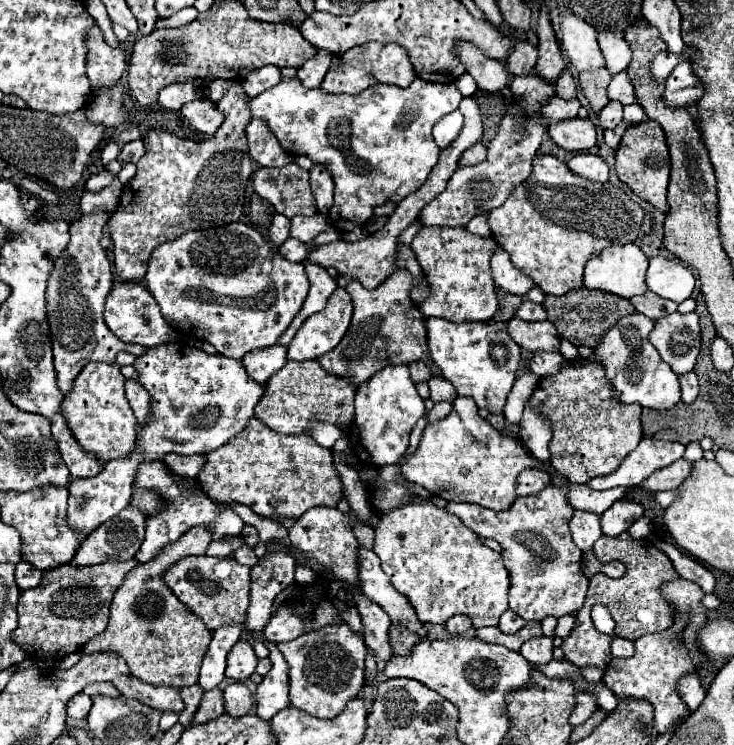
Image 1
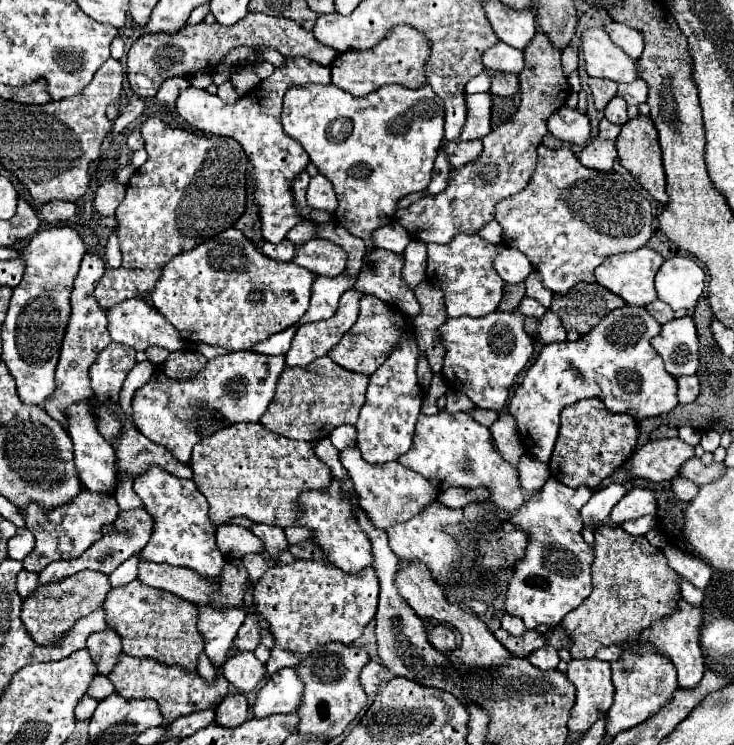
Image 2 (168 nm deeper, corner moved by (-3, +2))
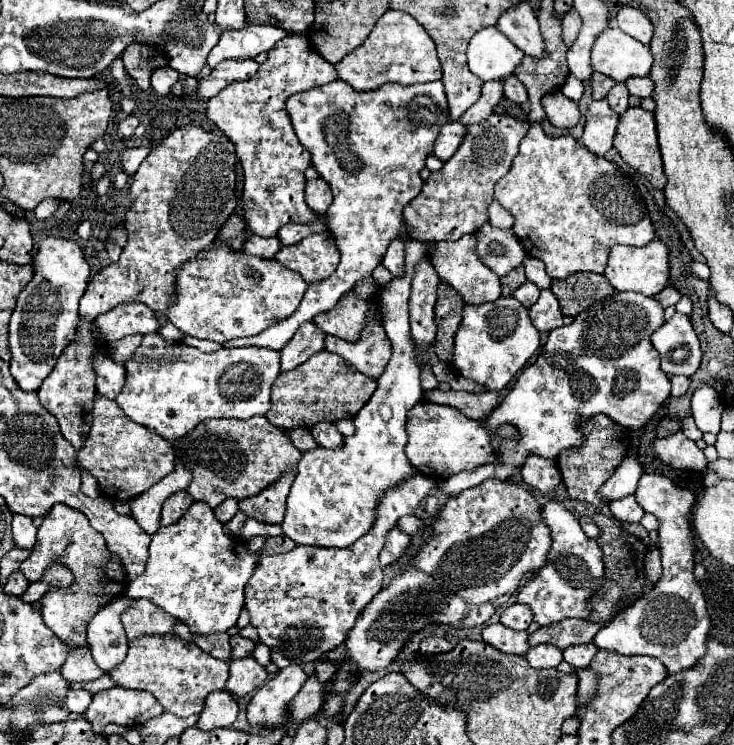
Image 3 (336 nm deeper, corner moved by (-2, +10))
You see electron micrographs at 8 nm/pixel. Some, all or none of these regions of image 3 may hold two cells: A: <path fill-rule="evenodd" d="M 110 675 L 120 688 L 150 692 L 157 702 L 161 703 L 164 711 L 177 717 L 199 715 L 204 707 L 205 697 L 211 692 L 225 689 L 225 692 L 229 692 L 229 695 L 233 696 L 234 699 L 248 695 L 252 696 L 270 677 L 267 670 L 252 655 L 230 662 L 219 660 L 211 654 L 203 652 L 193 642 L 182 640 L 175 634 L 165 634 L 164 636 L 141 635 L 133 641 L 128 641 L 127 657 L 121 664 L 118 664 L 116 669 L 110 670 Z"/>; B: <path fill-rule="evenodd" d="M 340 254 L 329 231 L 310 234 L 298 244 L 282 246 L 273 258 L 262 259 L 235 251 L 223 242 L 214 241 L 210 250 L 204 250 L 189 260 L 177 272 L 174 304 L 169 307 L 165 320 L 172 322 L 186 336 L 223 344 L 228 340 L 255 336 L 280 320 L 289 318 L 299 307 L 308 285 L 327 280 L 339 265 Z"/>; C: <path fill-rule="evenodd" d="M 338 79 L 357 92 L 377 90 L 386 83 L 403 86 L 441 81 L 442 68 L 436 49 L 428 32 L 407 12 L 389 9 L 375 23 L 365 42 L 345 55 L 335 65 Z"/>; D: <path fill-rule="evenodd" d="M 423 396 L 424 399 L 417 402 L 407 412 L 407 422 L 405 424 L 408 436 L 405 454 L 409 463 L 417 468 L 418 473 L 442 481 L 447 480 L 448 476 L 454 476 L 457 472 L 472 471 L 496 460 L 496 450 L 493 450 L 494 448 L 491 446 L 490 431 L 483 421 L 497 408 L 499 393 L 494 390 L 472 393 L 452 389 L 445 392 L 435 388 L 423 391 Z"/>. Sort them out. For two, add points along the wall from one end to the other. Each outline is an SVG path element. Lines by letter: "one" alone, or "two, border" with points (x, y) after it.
A: two, border (230, 662), (228, 676), (224, 684), (225, 688)
B: two, border (271, 259), (282, 263), (288, 269), (294, 271), (307, 285)
C: one
D: two, border (424, 399), (455, 407), (468, 417), (482, 422)

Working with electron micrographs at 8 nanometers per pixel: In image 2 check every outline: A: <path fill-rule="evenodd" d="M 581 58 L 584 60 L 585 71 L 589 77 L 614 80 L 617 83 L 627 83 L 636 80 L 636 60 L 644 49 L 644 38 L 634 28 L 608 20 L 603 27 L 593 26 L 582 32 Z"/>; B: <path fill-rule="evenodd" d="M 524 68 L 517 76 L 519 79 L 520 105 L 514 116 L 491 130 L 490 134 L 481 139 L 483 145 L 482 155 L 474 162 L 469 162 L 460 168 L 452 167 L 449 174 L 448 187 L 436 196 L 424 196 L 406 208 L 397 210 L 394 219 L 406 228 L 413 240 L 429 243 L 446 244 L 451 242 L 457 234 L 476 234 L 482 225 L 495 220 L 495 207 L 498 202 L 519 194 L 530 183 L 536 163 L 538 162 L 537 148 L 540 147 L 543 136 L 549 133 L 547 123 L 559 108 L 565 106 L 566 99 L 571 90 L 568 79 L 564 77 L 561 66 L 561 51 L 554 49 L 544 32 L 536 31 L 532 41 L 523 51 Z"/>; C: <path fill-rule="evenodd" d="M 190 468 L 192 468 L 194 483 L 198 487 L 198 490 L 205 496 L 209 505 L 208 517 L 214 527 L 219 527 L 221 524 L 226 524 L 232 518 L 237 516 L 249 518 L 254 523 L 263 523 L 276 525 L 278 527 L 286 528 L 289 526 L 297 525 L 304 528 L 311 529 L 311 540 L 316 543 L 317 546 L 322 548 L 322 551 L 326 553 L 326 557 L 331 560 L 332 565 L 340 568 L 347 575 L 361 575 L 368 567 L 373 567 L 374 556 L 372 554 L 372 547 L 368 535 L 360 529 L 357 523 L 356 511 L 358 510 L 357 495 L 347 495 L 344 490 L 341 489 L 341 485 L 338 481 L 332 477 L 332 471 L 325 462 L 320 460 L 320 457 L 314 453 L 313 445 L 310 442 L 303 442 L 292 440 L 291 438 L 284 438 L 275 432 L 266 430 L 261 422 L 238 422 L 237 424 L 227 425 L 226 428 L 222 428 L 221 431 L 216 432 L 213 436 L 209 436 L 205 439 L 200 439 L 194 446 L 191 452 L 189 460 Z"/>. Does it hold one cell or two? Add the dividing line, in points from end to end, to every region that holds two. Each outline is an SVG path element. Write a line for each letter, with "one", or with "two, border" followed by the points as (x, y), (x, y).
A: two, border (603, 27), (609, 38), (635, 60)
B: one
C: two, border (332, 478), (325, 490), (306, 489), (300, 495), (300, 511), (295, 522), (296, 524)

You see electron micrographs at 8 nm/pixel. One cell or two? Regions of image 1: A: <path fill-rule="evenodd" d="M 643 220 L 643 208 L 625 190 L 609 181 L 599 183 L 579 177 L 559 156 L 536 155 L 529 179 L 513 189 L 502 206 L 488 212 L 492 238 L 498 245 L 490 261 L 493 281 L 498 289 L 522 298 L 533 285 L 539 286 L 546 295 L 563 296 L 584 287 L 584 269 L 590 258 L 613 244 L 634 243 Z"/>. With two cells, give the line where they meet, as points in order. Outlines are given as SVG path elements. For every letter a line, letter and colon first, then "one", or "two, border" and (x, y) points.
A: two, border (498, 247), (500, 246), (508, 254), (510, 261), (522, 270), (534, 284)

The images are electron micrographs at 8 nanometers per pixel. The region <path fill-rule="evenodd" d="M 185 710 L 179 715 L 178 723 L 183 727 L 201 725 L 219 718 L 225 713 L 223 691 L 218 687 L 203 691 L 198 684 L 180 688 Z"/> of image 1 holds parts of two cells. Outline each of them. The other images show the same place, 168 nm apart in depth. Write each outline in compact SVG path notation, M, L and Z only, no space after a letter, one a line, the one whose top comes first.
M198 684L180 688L180 694L185 704L185 710L179 715L178 723L182 724L183 727L190 727L191 719L195 715L195 712L197 712L197 708L199 708L203 693L203 689L200 689Z
M218 687L204 691L199 708L191 719L191 725L201 725L224 714L223 691Z

